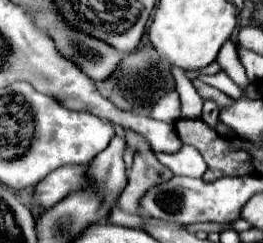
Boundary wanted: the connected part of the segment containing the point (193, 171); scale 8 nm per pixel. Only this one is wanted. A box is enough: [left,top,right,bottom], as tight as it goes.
[157,145,207,177]

